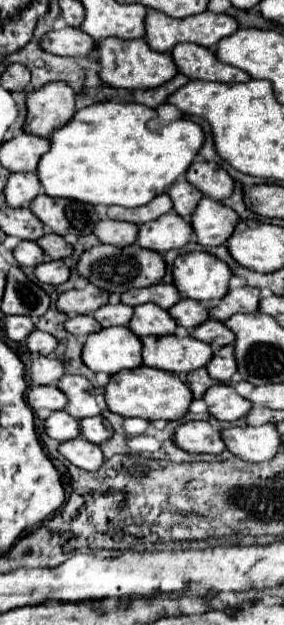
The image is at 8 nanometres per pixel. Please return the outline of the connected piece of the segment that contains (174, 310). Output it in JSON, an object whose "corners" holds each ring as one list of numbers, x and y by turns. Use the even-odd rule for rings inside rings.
{"corners":[[183,297,179,303,175,303,169,309,169,315,175,319,177,325,181,325,185,329,195,329,197,325,201,325,209,319,209,309,203,307,199,301]]}

